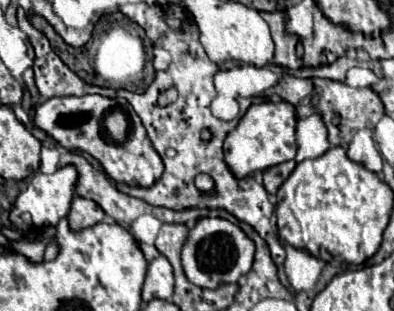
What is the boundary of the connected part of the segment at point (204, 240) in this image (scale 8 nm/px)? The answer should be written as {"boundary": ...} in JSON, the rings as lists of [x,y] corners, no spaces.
{"boundary":[[[200,217],[188,231],[188,239],[182,247],[182,267],[190,283],[198,287],[216,289],[224,283],[236,283],[242,275],[252,269],[254,243],[248,235],[234,223],[222,217]]]}

